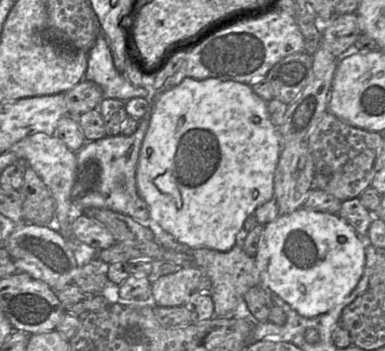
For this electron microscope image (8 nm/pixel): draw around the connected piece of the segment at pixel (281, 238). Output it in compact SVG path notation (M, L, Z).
M301 207L292 213L279 215L265 225L255 255L261 285L277 294L301 316L319 316L340 304L356 287L364 272L367 244L367 239L360 237L338 214Z

